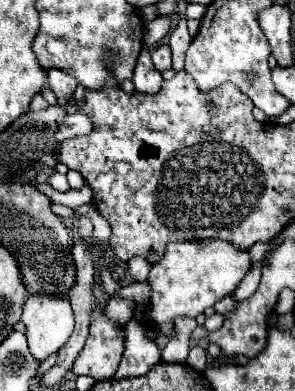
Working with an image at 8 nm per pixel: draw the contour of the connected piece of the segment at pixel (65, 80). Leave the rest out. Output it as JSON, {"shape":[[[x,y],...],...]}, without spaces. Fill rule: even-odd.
{"shape":[[[48,70],[48,86],[54,90],[54,94],[58,98],[58,104],[66,106],[68,98],[74,94],[78,82],[62,70]]]}

